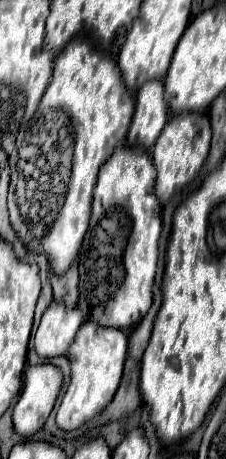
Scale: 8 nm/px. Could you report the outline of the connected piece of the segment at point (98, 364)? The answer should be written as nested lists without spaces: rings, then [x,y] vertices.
[[[96,322],[82,324],[68,352],[72,376],[56,414],[56,424],[62,430],[76,430],[78,426],[98,416],[112,402],[122,378],[122,368],[126,360],[126,344],[128,344],[128,336],[124,330],[102,328]]]

